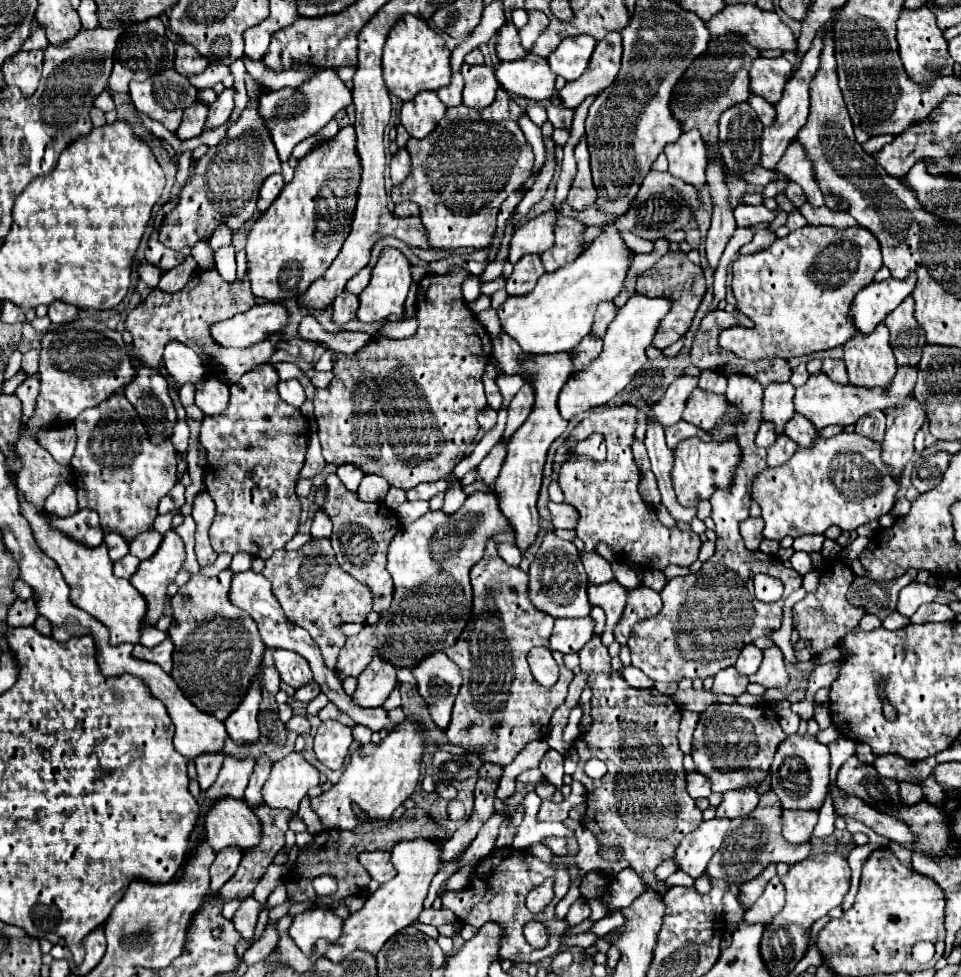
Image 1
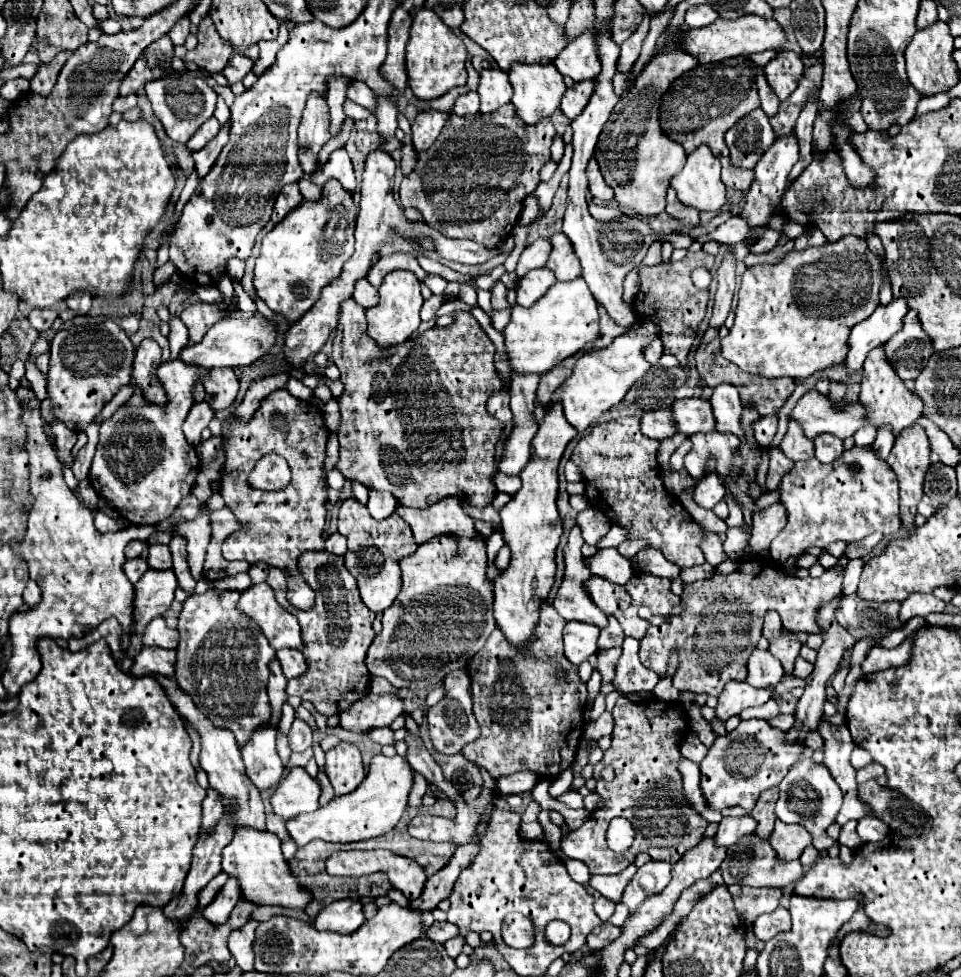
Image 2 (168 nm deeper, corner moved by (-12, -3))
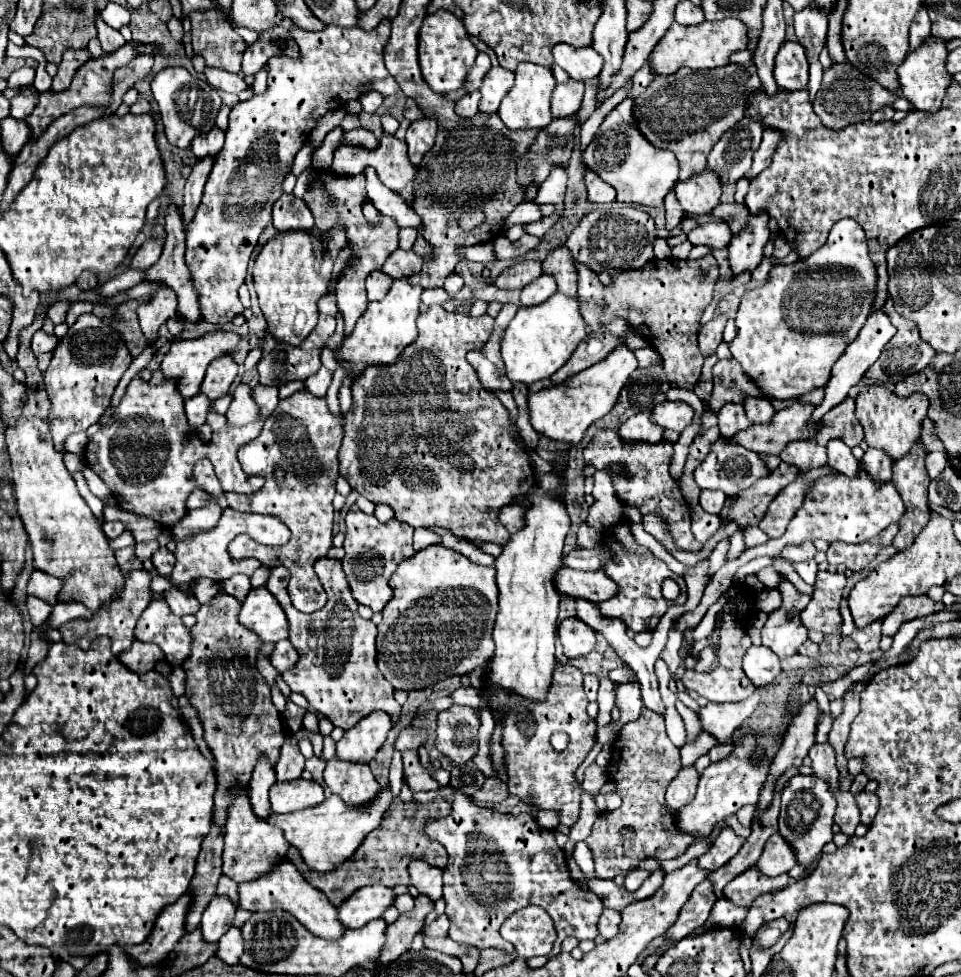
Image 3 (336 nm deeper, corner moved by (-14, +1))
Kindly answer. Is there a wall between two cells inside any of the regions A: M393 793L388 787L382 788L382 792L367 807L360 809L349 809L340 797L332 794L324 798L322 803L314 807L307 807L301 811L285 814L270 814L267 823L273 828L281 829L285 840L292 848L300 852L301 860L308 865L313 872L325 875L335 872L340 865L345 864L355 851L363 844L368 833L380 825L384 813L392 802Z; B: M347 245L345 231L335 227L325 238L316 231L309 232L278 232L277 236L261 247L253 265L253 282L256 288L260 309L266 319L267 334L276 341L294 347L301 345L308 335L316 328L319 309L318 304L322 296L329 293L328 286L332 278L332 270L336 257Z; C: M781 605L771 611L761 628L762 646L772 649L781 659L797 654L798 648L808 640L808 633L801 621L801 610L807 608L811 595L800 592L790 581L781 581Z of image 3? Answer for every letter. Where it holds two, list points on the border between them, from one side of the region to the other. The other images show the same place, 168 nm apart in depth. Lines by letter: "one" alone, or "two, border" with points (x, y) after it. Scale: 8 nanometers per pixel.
A: one
B: one
C: one

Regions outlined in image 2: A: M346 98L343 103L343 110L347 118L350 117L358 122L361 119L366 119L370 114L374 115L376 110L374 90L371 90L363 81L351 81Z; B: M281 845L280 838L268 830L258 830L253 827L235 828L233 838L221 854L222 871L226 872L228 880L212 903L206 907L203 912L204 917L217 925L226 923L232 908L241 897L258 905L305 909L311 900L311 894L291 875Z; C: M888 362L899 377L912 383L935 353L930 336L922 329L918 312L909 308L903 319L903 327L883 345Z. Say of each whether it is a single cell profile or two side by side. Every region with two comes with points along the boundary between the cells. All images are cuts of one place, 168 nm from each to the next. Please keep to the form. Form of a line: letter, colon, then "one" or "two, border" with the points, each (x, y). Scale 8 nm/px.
A: two, border (347, 98), (361, 104), (371, 113)
B: two, border (228, 876), (232, 875), (238, 880), (242, 896)
C: one

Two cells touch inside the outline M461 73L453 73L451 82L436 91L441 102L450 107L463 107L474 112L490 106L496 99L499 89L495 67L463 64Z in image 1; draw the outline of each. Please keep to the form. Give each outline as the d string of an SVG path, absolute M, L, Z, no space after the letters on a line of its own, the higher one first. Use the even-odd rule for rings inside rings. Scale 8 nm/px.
M463 64L461 75L463 77L463 107L468 111L475 108L474 112L490 106L496 99L499 89L495 75L495 67L486 65Z
M453 73L450 84L436 91L438 98L440 98L441 102L445 104L447 108L453 106L457 108L463 105L464 83L461 73Z

